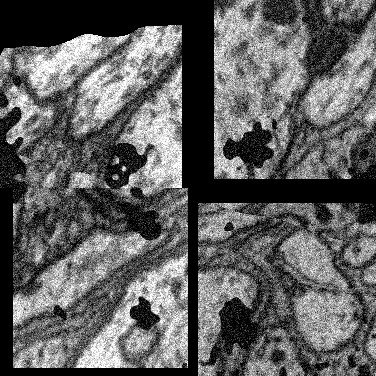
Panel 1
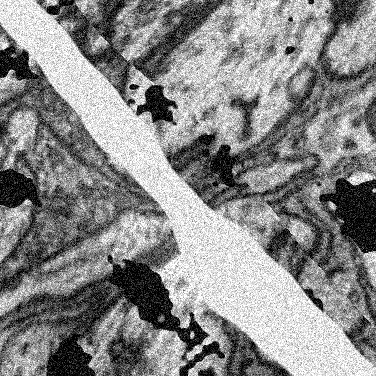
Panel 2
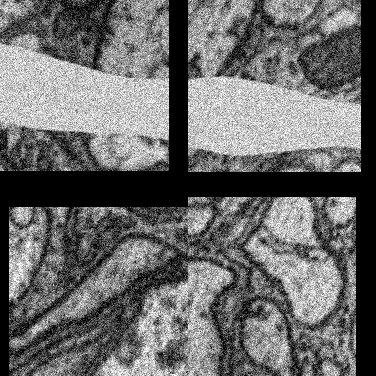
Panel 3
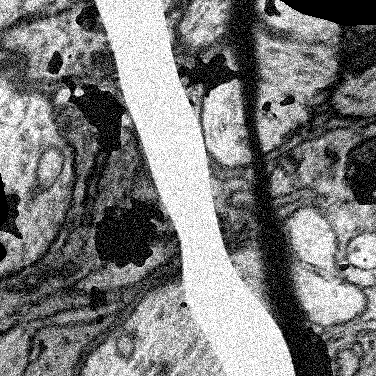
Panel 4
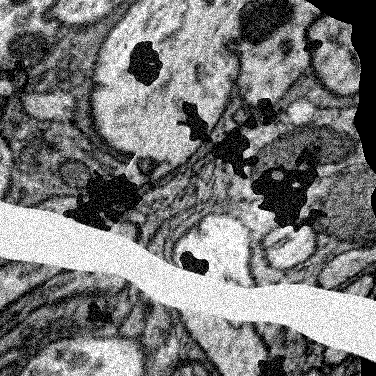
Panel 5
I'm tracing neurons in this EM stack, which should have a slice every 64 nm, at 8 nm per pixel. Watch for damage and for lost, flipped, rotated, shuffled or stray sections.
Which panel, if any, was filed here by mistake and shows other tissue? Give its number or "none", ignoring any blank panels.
none

